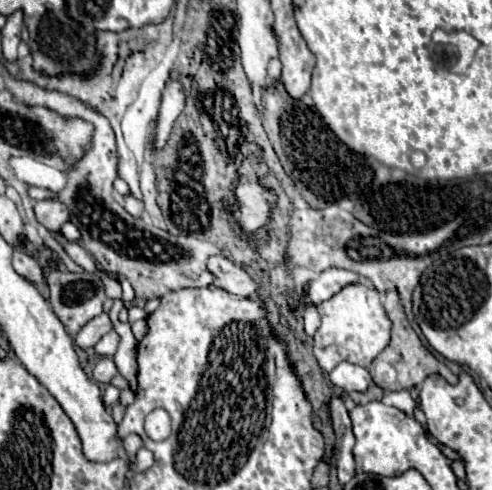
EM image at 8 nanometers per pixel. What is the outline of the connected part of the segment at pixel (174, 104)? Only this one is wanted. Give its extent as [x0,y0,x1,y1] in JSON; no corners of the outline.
[154,81,184,149]

